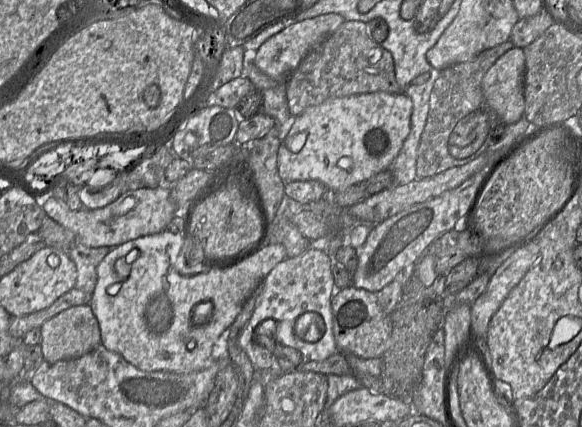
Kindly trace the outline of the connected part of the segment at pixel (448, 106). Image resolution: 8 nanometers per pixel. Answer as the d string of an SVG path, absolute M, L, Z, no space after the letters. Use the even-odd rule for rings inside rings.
M508 40L482 51L471 61L456 63L440 71L430 94L429 112L417 149L417 179L467 164L492 144L493 132L501 121L487 103L481 83L489 68L513 46Z

